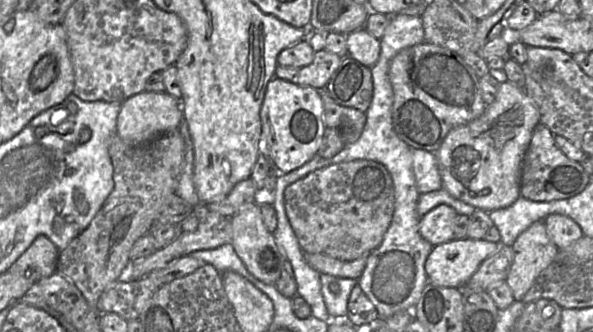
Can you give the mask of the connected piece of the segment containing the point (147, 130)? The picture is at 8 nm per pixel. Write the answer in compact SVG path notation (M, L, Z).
M141 92L121 104L117 118L117 134L126 143L143 145L151 142L162 134L179 130L183 119L181 101L166 92Z

